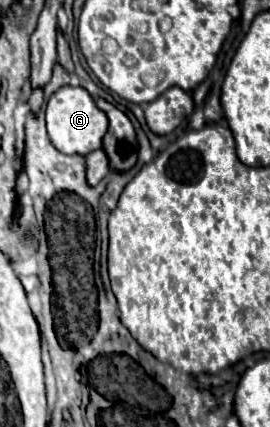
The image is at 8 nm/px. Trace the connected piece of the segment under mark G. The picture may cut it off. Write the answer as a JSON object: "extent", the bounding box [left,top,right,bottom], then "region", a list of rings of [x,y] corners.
{"extent":[45,86,107,156],"region":[[[73,86],[59,88],[47,102],[45,120],[47,120],[47,132],[49,132],[49,138],[51,138],[53,146],[63,154],[81,154],[81,156],[85,156],[93,150],[99,150],[101,142],[103,142],[103,136],[107,132],[105,112],[101,112],[95,106],[89,92],[81,86],[77,86],[77,88],[73,88]]]}

